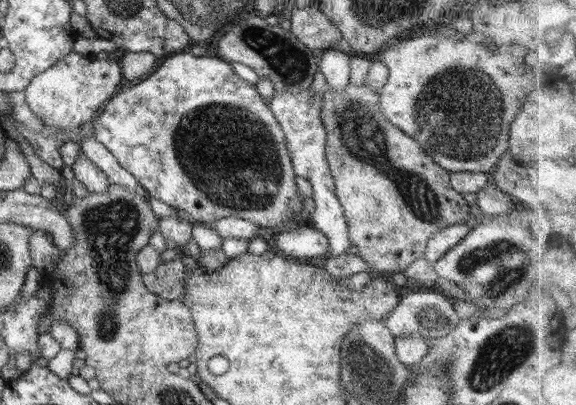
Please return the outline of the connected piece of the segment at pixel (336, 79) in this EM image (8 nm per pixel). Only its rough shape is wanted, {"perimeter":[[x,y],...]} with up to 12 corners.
{"perimeter":[[323,51],[318,71],[324,91],[343,92],[350,83],[348,53]]}

